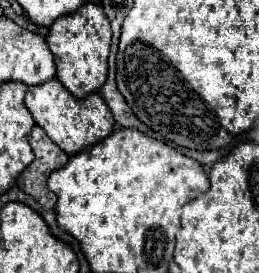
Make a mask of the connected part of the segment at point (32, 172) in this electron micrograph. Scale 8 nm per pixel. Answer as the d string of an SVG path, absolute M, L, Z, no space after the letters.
M35 126L29 134L29 144L35 152L35 160L19 174L17 186L33 196L43 208L55 208L57 196L47 188L47 176L55 170L67 164L69 156L43 132L43 128Z

